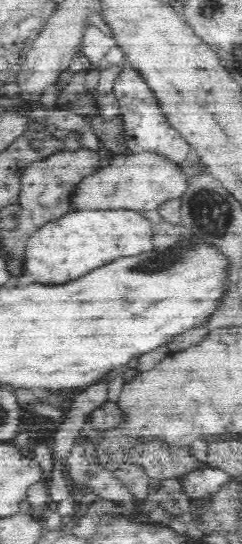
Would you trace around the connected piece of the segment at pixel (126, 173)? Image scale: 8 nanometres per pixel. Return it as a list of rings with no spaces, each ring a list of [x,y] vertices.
[[[140,151],[140,153],[127,152],[118,155],[111,164],[103,167],[99,172],[87,177],[78,185],[78,189],[72,195],[72,208],[82,209],[132,209],[156,210],[167,199],[181,197],[188,189],[190,177],[182,171],[180,163],[172,161],[169,157],[155,151]]]

